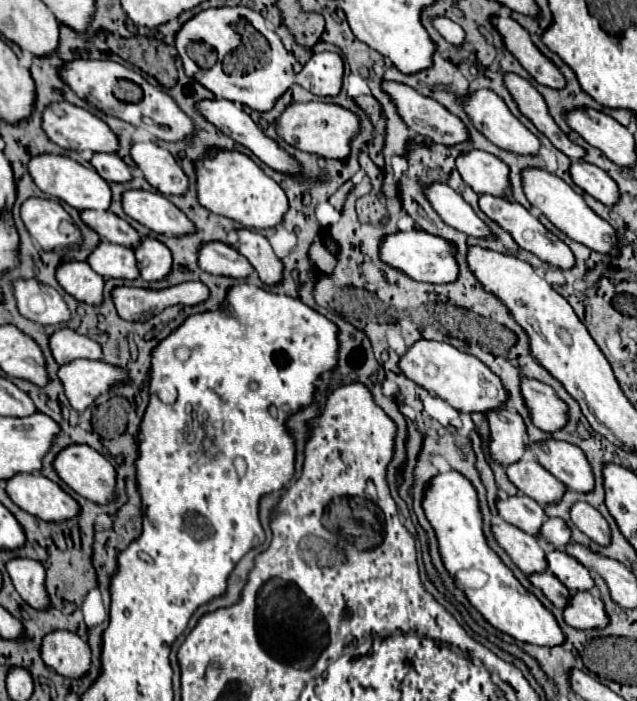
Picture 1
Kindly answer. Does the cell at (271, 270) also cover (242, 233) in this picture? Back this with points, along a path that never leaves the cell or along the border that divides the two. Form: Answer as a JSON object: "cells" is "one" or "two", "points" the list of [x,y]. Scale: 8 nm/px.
{"cells":"one","points":[[263,242]]}

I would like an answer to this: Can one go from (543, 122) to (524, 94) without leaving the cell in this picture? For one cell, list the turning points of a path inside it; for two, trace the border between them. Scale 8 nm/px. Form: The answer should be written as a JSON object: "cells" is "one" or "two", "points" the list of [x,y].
{"cells":"one","points":[[529,110]]}

